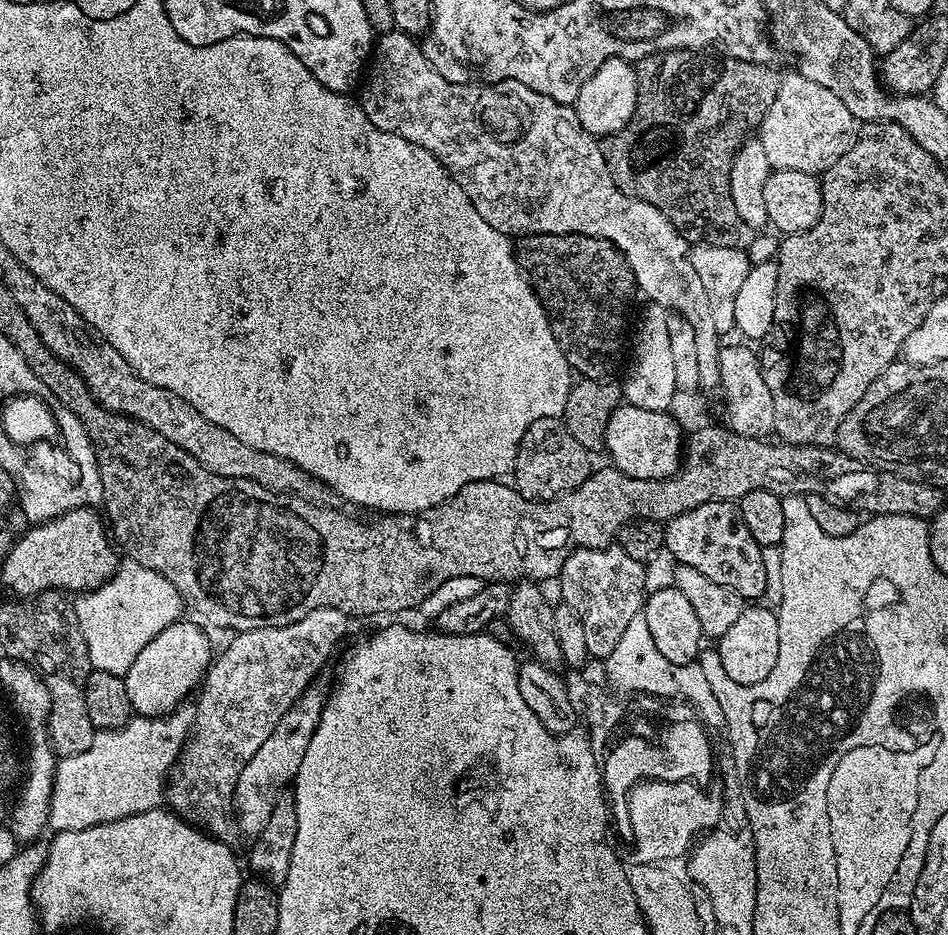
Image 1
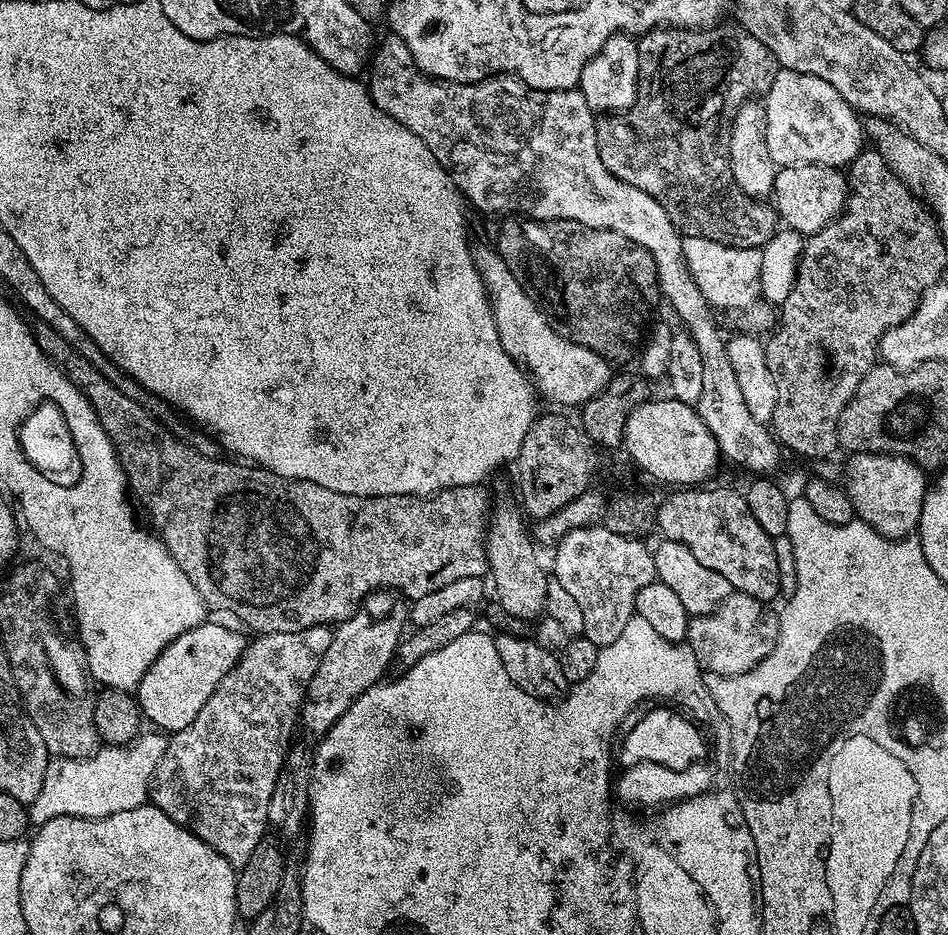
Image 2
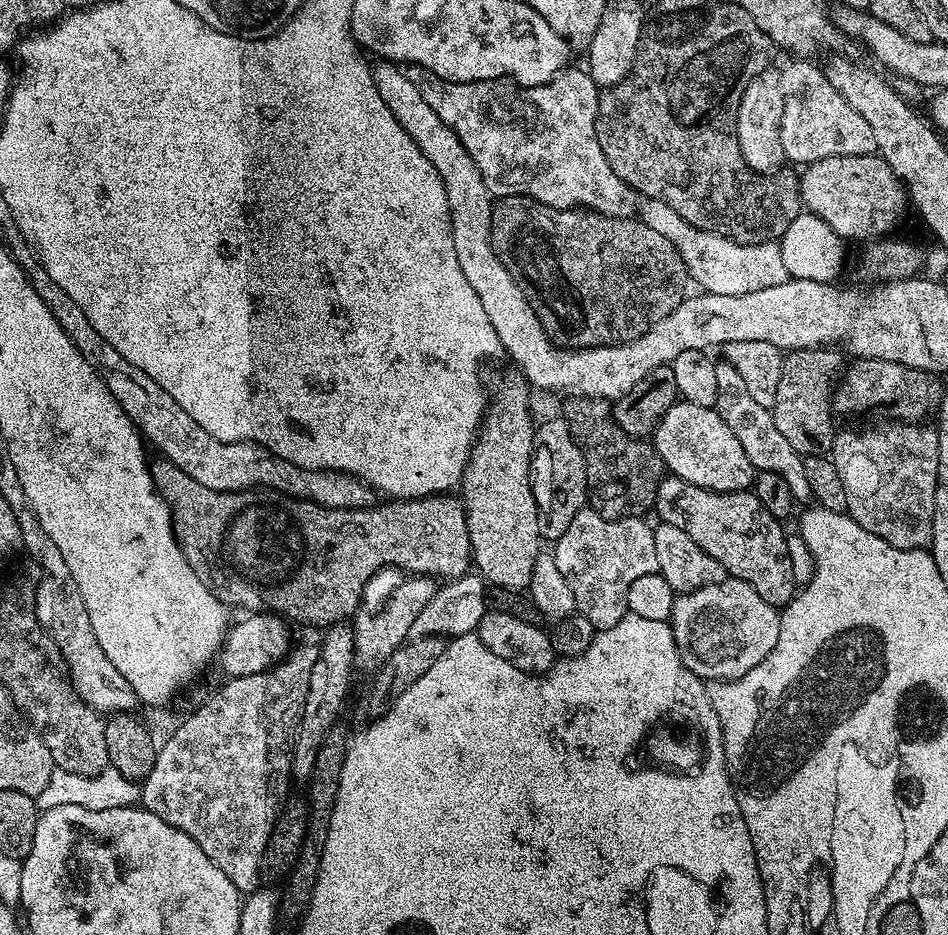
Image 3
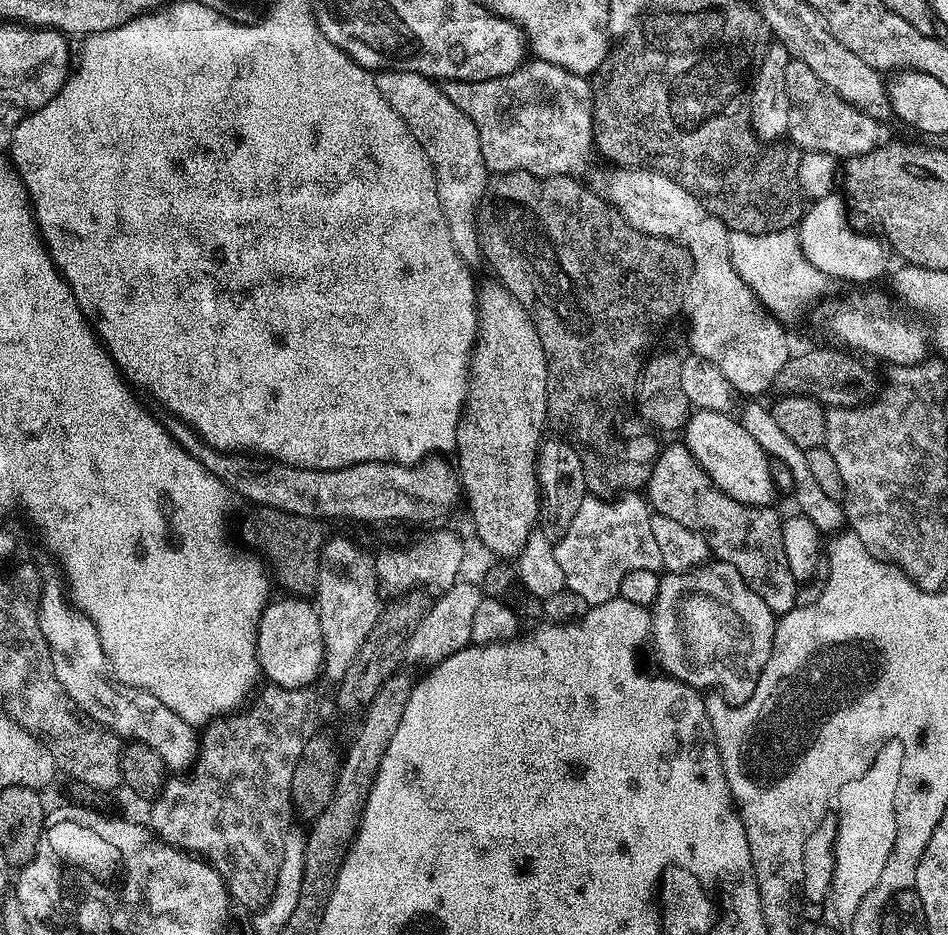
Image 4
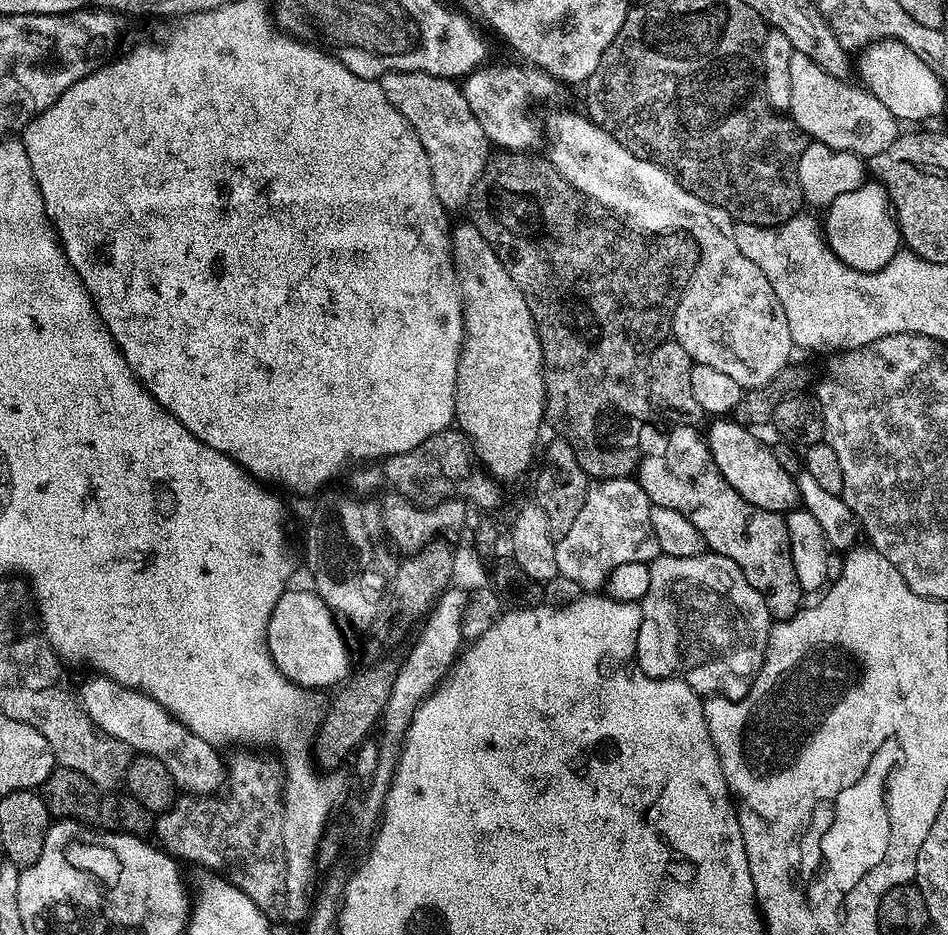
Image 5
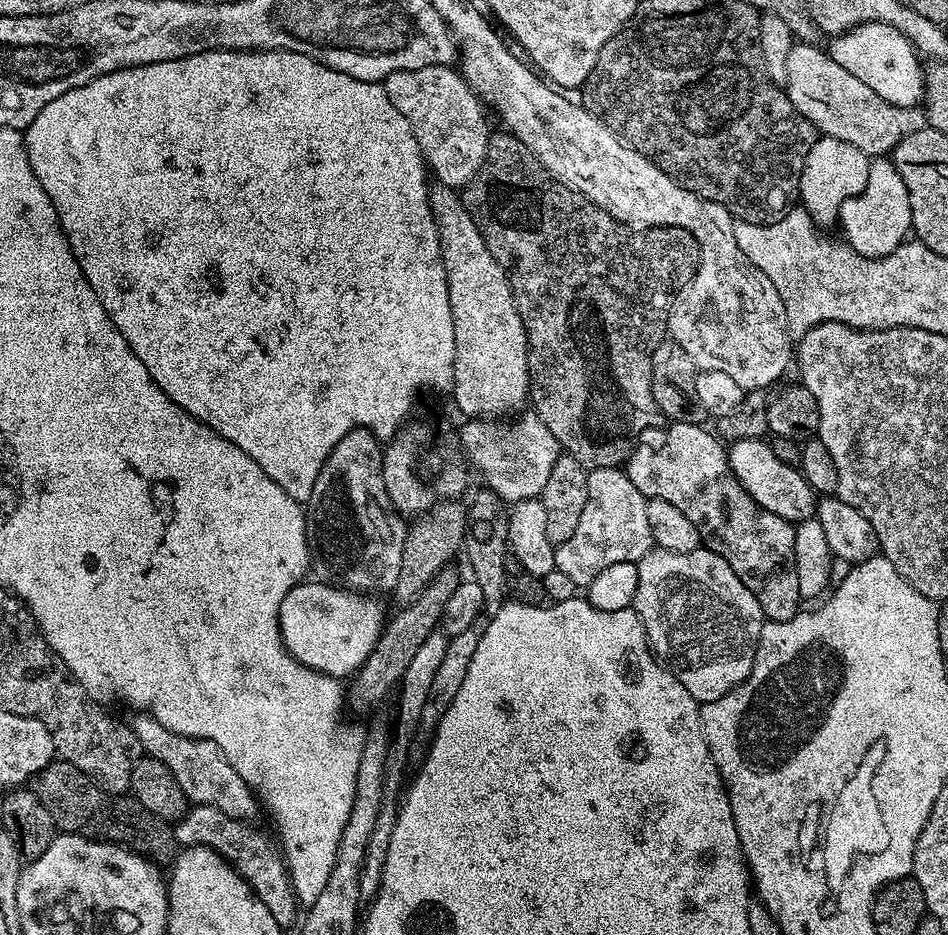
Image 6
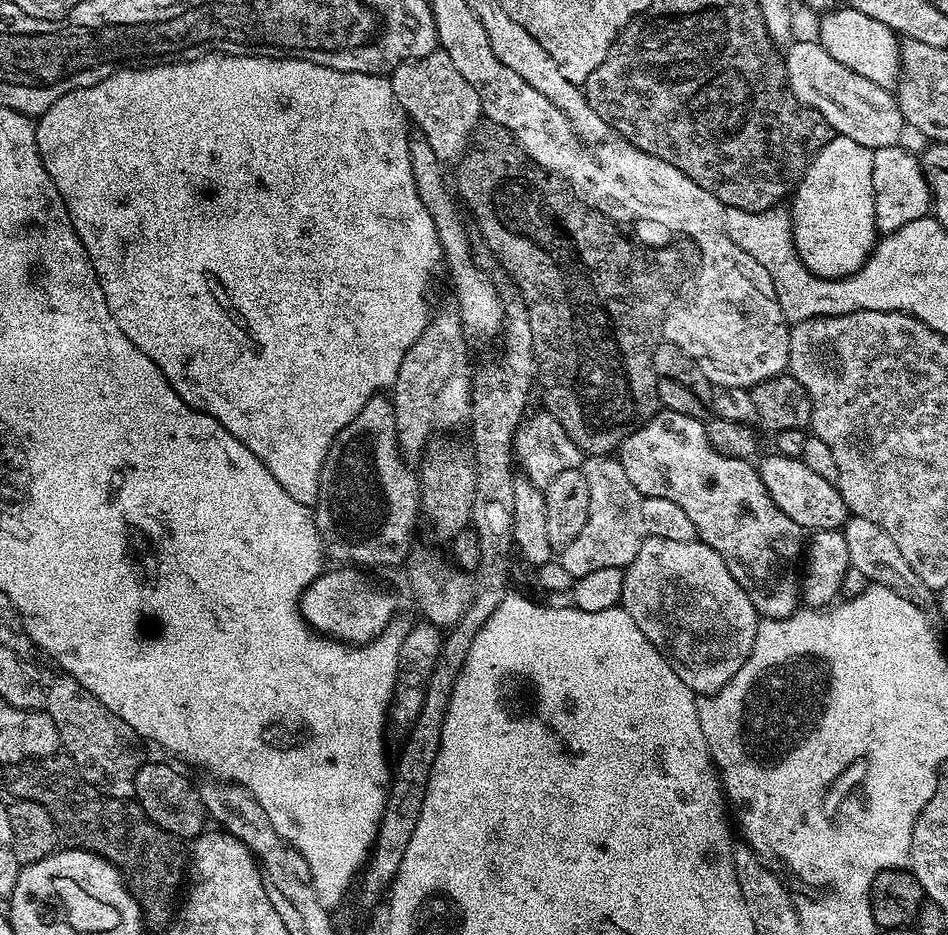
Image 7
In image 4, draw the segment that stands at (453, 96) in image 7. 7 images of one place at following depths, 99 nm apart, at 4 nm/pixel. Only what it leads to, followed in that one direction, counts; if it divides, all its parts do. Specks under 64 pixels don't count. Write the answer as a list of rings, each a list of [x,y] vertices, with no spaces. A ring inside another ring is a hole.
[[[380,70],[375,77],[378,94],[390,102],[398,118],[406,122],[410,134],[418,138],[422,150],[430,158],[436,172],[438,202],[442,202],[442,214],[446,214],[454,250],[458,250],[465,264],[476,266],[482,260],[480,231],[476,229],[476,221],[484,191],[488,189],[490,173],[482,158],[482,142],[474,122],[470,122],[470,118],[462,114],[462,110],[458,110],[450,98],[446,98],[443,87],[437,81],[429,80],[427,76],[406,70]]]

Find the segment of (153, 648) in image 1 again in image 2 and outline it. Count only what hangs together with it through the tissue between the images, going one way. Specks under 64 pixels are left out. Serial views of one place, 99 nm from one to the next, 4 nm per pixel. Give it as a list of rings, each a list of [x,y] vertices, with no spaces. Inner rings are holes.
[[[205,622],[186,630],[178,638],[174,638],[174,642],[170,642],[160,651],[158,658],[154,658],[154,662],[146,670],[142,682],[134,690],[136,699],[140,701],[143,719],[147,723],[149,720],[152,723],[149,725],[155,726],[164,734],[186,730],[186,726],[190,726],[190,722],[194,722],[194,718],[198,718],[198,710],[202,710],[202,706],[206,706],[206,698],[210,698],[210,694],[214,694],[218,682],[222,682],[222,678],[226,678],[226,674],[230,674],[230,670],[243,656],[246,636],[243,636],[243,634],[245,635],[243,631],[240,632],[235,632],[234,629],[227,628],[224,624]]]

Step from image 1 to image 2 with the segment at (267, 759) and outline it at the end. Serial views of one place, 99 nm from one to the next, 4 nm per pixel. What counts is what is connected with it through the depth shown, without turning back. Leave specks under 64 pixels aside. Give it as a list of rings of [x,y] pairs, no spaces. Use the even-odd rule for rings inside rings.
[[[396,616],[372,621],[350,618],[338,624],[314,678],[308,683],[298,717],[301,727],[304,726],[316,738],[327,733],[358,697],[385,677],[386,666],[393,663],[403,634],[404,629]]]

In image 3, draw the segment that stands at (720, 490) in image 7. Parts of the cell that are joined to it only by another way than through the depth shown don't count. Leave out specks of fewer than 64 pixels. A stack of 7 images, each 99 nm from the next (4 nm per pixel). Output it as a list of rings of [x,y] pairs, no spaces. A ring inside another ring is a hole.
[[[668,474],[658,486],[654,512],[660,515],[663,523],[678,526],[678,530],[690,534],[690,538],[710,554],[710,558],[722,562],[729,577],[758,590],[770,606],[780,610],[795,600],[798,584],[792,560],[788,557],[785,525],[776,520],[762,502],[758,502],[755,491],[715,492]]]

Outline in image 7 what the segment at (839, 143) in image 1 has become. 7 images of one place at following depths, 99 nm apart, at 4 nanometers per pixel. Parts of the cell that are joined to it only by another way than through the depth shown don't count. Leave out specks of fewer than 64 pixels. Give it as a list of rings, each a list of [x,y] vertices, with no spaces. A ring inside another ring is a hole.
[[[815,39],[800,40],[787,45],[784,65],[788,71],[788,84],[792,87],[792,93],[799,98],[805,108],[818,110],[822,118],[832,127],[833,133],[846,138],[854,138],[854,142],[862,142],[862,146],[873,150],[886,146],[897,146],[901,143],[900,135],[906,132],[904,115],[898,106],[895,95],[889,89],[882,86],[874,86],[862,74],[854,74],[854,70],[846,70],[842,62],[834,62],[830,54]]]

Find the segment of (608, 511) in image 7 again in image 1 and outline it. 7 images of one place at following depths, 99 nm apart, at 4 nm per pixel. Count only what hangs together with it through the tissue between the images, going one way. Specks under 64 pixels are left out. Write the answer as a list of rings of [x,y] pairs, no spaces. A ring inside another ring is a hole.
[[[619,546],[577,548],[566,558],[558,577],[559,599],[570,605],[578,614],[582,622],[582,630],[586,630],[586,650],[589,657],[607,661],[608,656],[614,654],[614,646],[618,646],[626,626],[630,626],[634,617],[641,615],[646,592],[644,572],[645,565],[639,560],[630,558],[630,554],[626,554],[626,550],[622,550]]]

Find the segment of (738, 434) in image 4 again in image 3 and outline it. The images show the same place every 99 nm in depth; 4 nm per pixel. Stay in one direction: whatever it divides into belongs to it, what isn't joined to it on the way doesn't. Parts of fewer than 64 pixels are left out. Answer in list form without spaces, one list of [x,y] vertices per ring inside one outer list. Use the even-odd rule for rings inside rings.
[[[677,402],[656,424],[650,440],[665,469],[694,486],[715,492],[743,492],[753,487],[757,471],[746,458],[742,442],[734,438],[734,430],[722,422],[715,408]]]

